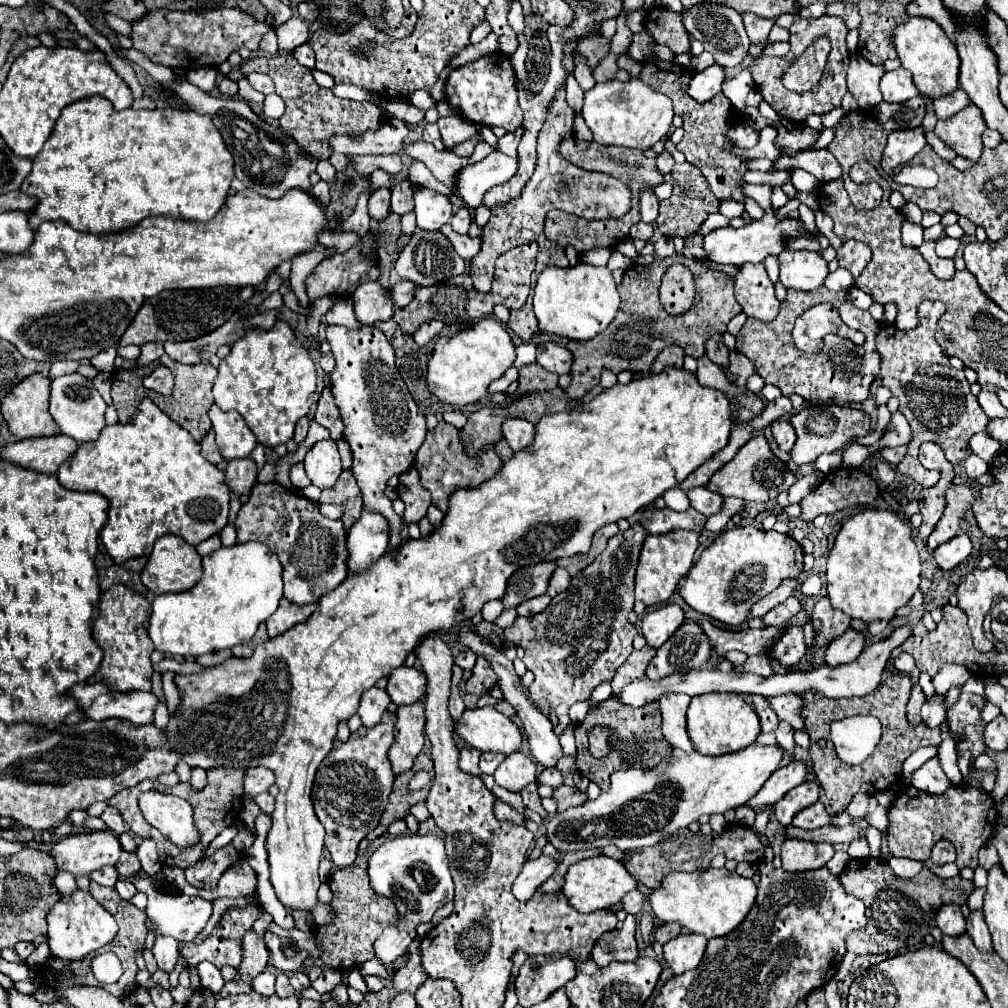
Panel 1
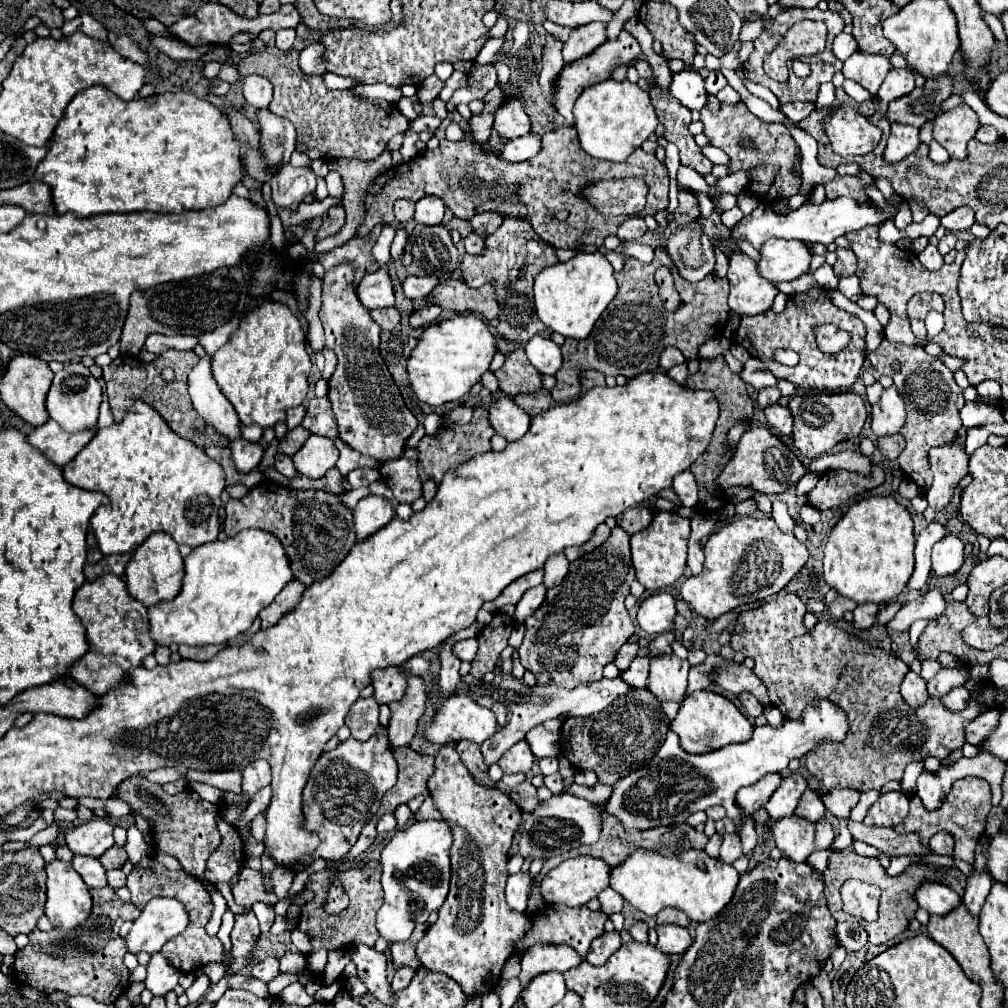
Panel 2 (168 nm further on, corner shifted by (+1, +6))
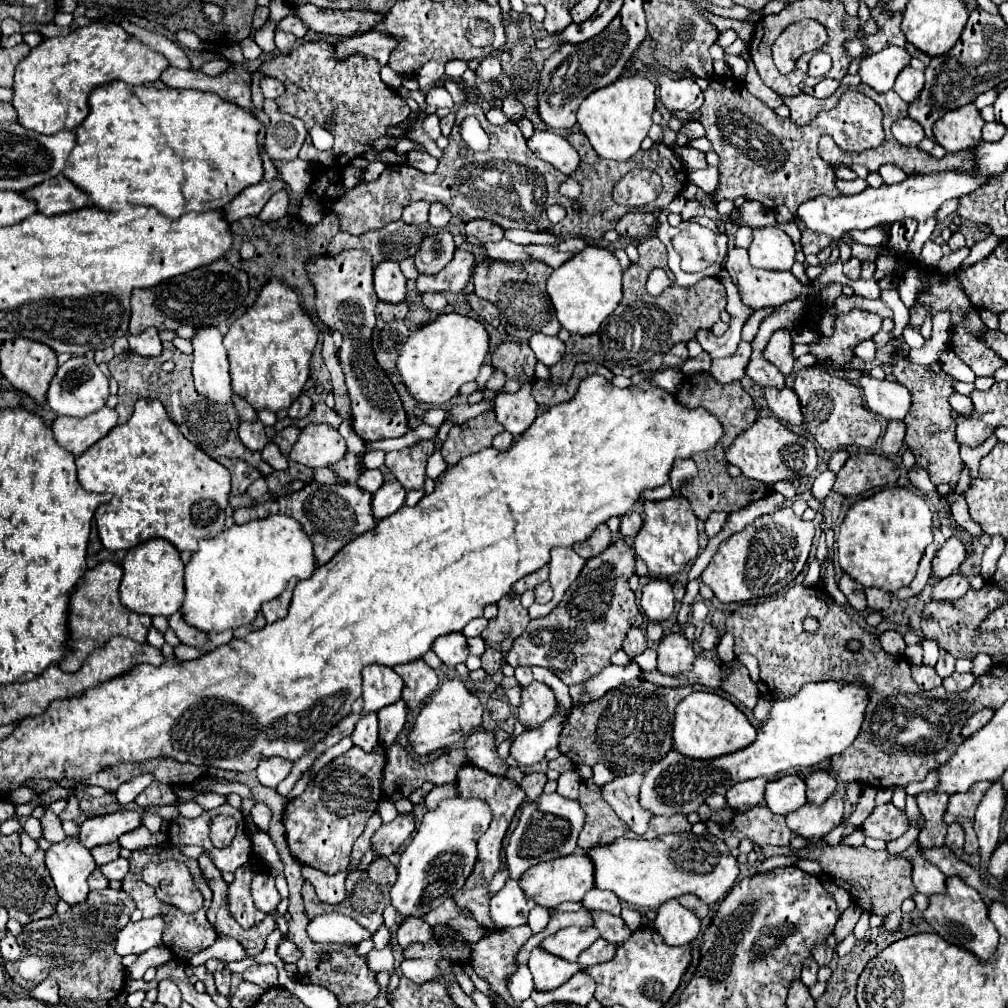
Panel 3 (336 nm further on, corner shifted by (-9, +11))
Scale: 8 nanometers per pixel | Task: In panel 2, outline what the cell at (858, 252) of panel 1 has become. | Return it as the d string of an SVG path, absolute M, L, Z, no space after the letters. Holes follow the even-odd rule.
M836 248L836 264L834 264L834 272L838 276L852 276L856 272L856 264L858 264L858 258L856 254L850 250L850 248Z

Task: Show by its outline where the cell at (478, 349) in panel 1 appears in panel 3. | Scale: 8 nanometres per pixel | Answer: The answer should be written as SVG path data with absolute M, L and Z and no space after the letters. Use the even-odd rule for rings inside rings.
M442 313L436 321L430 321L422 325L422 329L410 333L398 353L396 371L408 393L418 403L442 405L458 393L460 385L476 379L486 355L488 331L480 321L458 313Z

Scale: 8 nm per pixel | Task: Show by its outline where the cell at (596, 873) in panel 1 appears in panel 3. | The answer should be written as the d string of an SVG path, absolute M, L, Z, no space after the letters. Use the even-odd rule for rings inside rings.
M566 855L558 857L540 865L534 865L522 873L518 879L520 889L524 891L526 899L532 899L536 905L542 907L556 907L564 901L580 901L588 889L592 889L592 861L588 861L586 855Z

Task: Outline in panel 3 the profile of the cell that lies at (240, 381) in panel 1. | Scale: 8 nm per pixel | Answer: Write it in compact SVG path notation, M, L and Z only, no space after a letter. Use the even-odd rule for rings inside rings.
M270 277L266 285L260 289L254 305L246 309L246 313L238 317L224 335L224 347L228 349L228 359L230 359L232 389L240 397L244 397L256 411L262 407L274 413L280 409L288 409L298 399L298 395L304 389L304 383L310 377L310 359L318 343L318 335L320 331L316 323L310 319L310 315L304 311L304 307L300 305L298 295L282 279Z

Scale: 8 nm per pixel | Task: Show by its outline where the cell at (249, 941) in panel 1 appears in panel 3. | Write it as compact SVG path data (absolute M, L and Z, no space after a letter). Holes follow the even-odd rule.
M252 855L248 859L248 863L244 863L240 869L234 871L234 881L228 885L228 895L226 895L226 901L228 901L228 909L230 909L230 915L244 927L248 929L250 925L256 925L260 923L266 913L262 913L252 897L250 897L250 883L252 883L252 877L260 871L266 871L268 865L264 863L264 859L260 859L258 855Z

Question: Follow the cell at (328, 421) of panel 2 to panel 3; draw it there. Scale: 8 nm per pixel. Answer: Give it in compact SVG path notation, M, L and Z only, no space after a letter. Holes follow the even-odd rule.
M316 403L312 407L312 411L310 411L308 417L294 421L294 425L298 425L298 427L306 427L308 423L326 423L332 429L338 429L340 423L342 423L342 419L340 419L340 415L334 409L328 409L326 403Z

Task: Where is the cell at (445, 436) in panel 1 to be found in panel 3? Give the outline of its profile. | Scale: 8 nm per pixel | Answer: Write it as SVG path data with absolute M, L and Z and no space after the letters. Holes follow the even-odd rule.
M486 411L474 419L468 419L464 425L450 429L448 439L442 447L442 457L448 463L448 467L452 467L462 457L490 447L492 439L502 431L504 427L496 421L494 411Z

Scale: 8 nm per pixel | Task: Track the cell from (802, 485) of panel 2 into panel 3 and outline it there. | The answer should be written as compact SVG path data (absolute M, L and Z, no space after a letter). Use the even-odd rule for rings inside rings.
M842 449L842 451L836 451L836 453L832 455L832 459L828 461L828 469L830 469L830 471L834 471L834 473L838 473L838 471L840 471L840 467L844 465L844 461L846 461L848 457L850 457L850 453L848 453L848 451L844 451L844 449Z

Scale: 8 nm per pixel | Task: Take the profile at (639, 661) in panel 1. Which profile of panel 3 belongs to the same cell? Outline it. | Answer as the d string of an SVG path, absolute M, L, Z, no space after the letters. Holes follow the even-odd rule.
M636 627L630 629L628 635L626 635L626 639L624 639L624 643L622 643L622 649L624 649L624 653L630 659L634 659L636 655L640 655L646 649L646 637L642 635L642 631L636 629Z

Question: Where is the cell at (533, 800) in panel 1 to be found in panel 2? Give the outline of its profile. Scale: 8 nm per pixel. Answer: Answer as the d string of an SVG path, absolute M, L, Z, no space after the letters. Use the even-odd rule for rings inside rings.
M524 780L520 786L516 786L510 792L510 798L520 806L522 812L532 812L540 804L540 800L536 796L536 788L532 786L530 780Z

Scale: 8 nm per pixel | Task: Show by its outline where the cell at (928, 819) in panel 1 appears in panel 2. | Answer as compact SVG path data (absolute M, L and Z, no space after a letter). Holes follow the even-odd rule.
M964 778L964 780L954 782L950 794L942 802L942 806L936 808L936 810L926 810L922 800L916 794L912 794L910 796L910 814L904 818L904 822L894 826L894 830L898 834L916 832L920 836L920 844L922 846L926 846L928 840L936 832L946 830L956 840L954 858L956 860L964 860L968 864L974 864L974 850L976 850L978 838L986 832L984 830L986 828L986 816L988 816L990 810L992 810L992 804L990 804L990 786L988 786L988 782L982 780L982 778Z

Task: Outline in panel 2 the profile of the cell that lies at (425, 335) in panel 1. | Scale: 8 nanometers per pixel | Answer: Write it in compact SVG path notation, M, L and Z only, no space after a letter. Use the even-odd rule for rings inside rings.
M420 306L412 316L410 316L410 326L412 328L424 328L430 326L438 320L438 316L442 314L442 308L438 306Z

